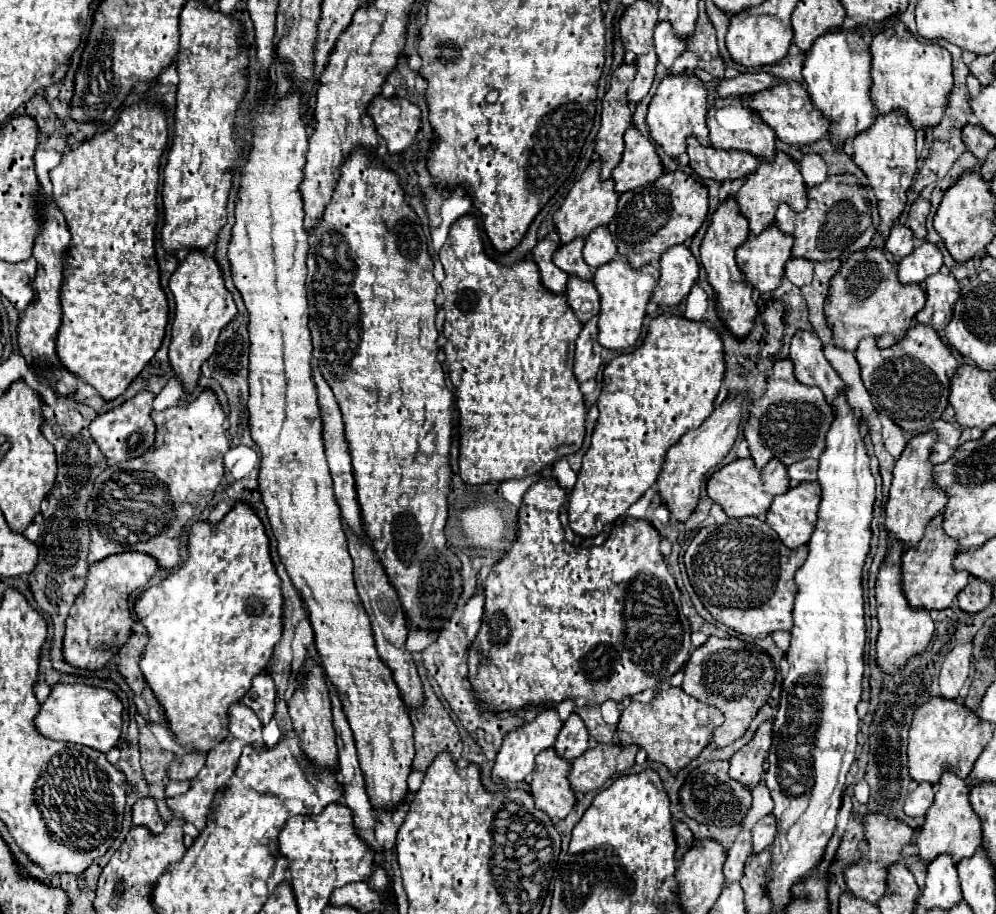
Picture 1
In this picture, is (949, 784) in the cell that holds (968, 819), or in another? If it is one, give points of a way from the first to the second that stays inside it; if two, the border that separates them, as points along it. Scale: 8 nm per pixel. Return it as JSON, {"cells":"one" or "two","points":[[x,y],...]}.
{"cells":"one","points":[[959,804]]}

